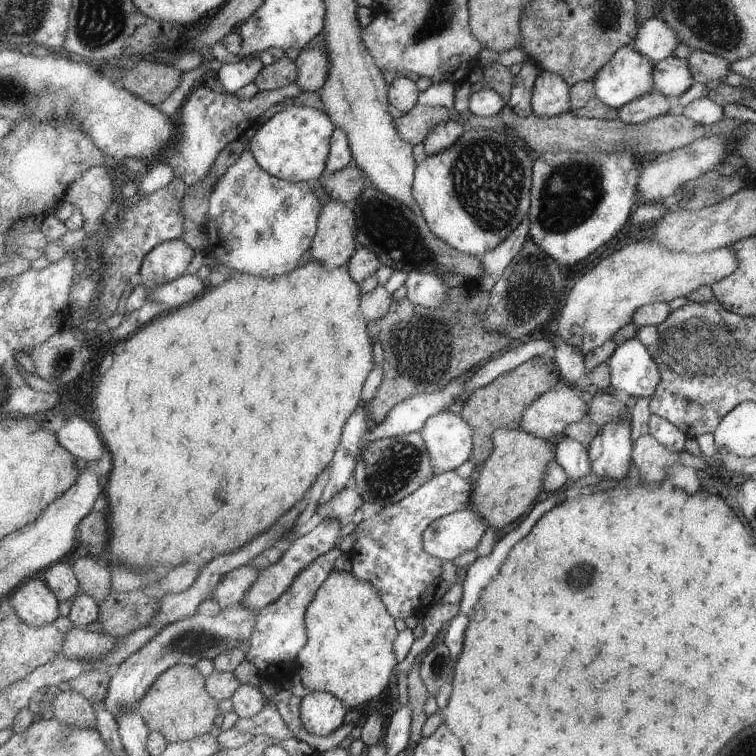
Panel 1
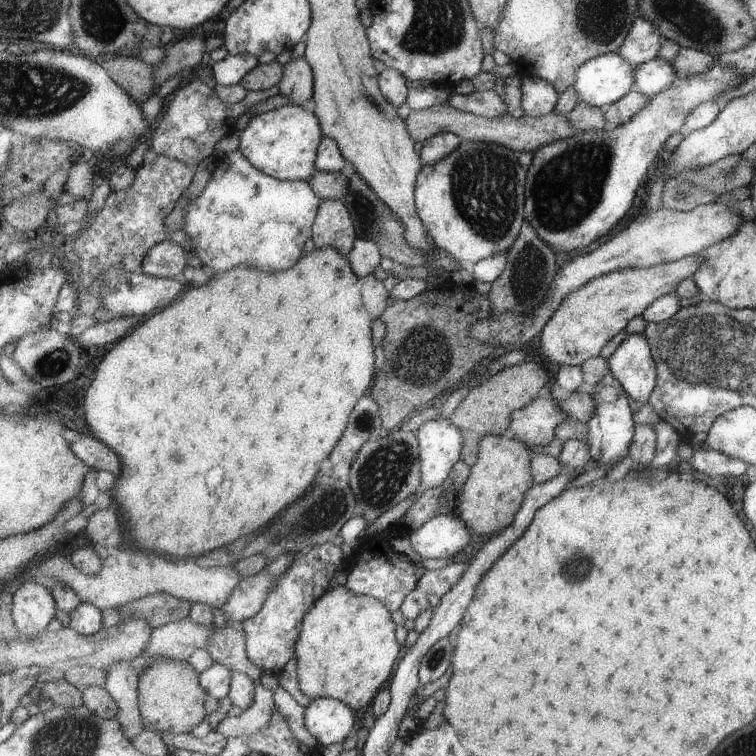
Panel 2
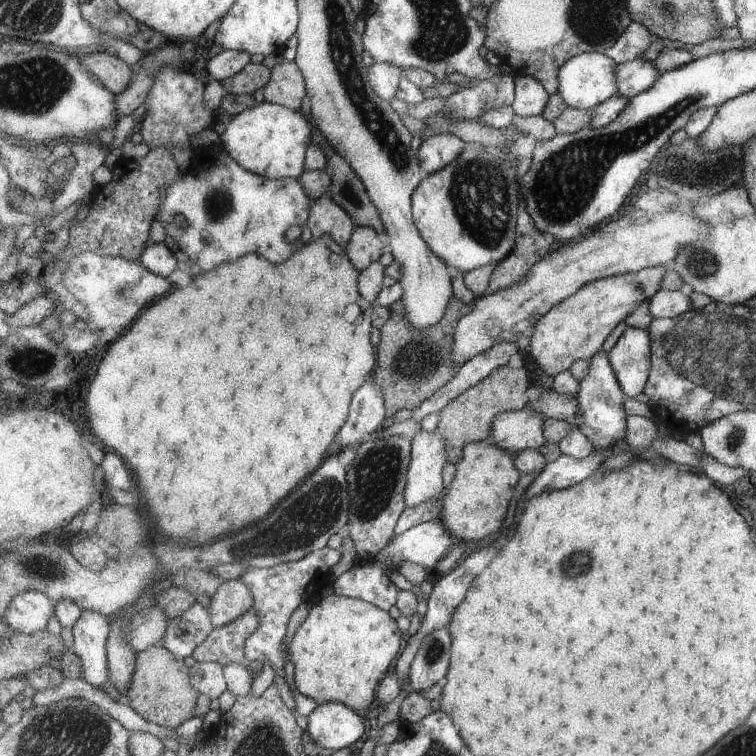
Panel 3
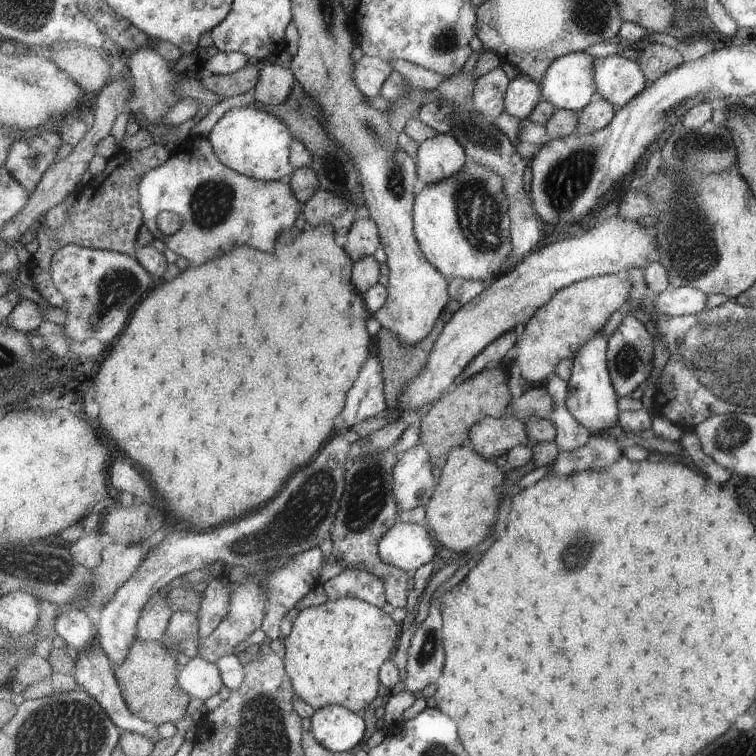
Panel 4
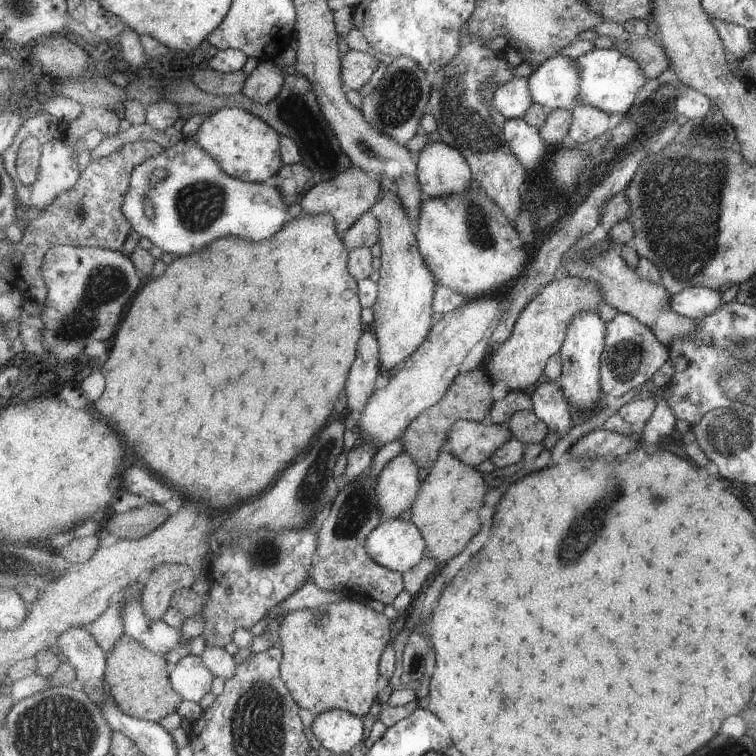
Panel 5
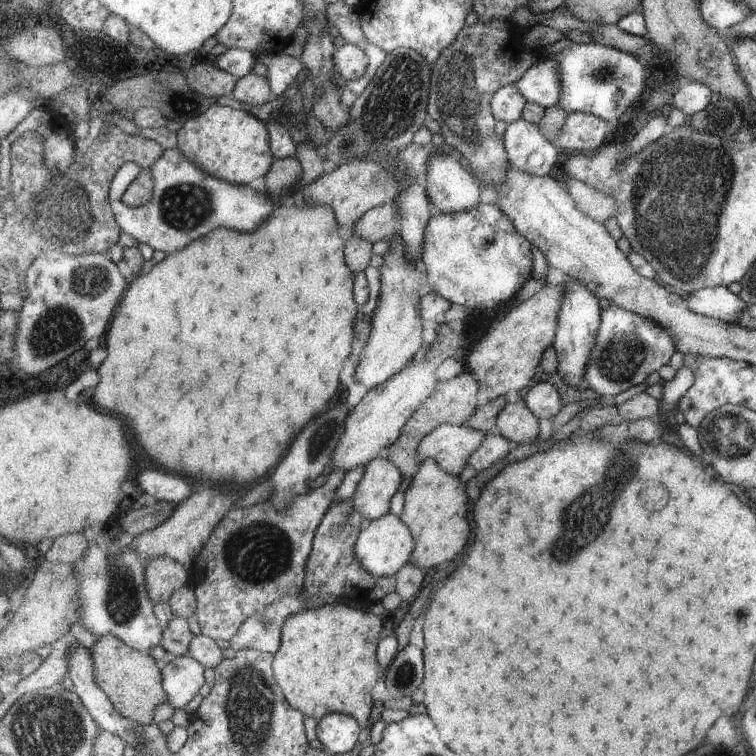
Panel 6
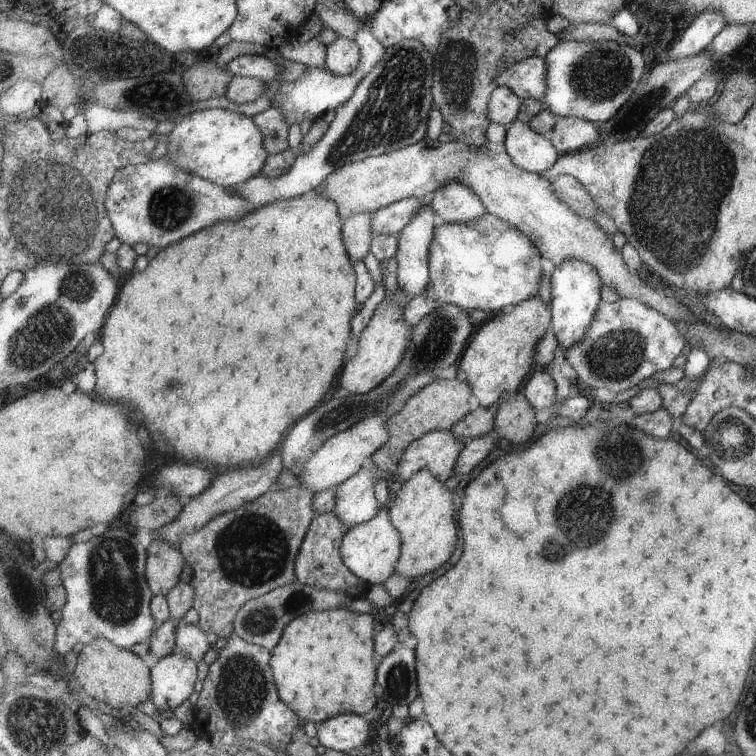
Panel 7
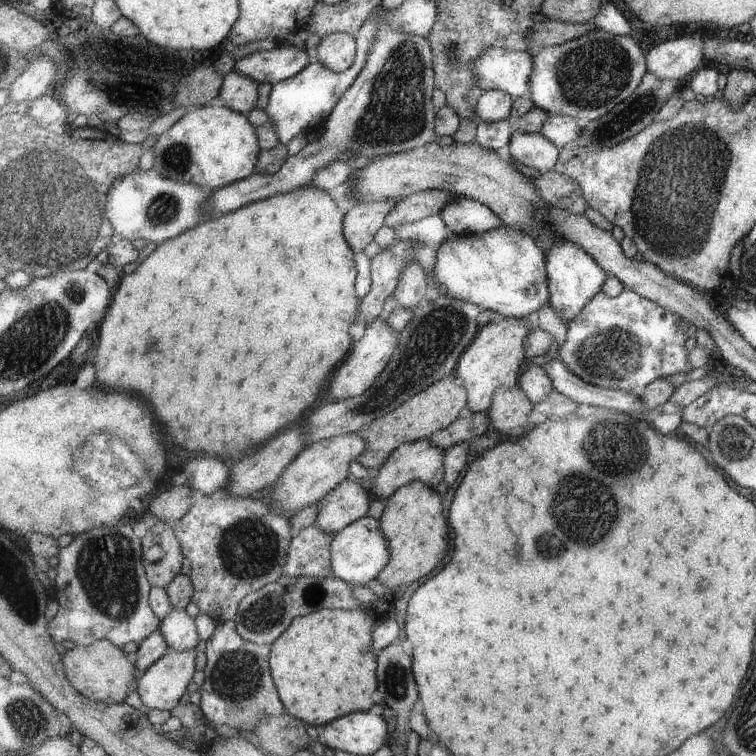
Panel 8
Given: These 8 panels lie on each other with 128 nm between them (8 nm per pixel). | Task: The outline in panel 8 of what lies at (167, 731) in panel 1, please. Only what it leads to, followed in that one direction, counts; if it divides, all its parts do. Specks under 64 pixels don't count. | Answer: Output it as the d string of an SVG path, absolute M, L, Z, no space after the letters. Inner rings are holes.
M107 639L89 646L75 645L63 655L63 666L75 690L95 701L105 704L124 703L129 694L137 691L135 684L140 675L134 657L123 652L122 647L115 646L114 642L109 642Z

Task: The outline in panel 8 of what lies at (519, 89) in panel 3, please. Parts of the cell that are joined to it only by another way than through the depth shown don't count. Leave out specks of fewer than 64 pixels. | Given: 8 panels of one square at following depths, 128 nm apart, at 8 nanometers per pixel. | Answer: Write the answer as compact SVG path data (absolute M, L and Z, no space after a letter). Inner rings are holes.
M503 90L485 91L477 104L475 122L479 124L480 122L501 122L510 119L515 99L509 92L503 92Z

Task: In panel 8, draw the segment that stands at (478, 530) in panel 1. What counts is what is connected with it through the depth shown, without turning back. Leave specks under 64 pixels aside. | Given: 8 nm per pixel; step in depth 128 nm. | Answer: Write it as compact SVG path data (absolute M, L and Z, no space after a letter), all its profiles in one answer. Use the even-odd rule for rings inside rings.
M365 516L336 533L332 544L333 574L348 582L354 589L379 578L391 562L391 546L381 530L380 519Z

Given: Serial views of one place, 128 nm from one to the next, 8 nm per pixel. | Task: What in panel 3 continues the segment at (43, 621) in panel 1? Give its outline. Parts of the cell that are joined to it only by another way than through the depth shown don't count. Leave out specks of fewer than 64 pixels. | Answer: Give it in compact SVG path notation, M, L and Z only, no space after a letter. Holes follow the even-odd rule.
M27 590L13 598L13 602L9 604L9 608L5 612L4 619L17 632L27 635L35 634L48 628L49 621L55 616L55 607L55 602L45 592L41 592L41 590Z

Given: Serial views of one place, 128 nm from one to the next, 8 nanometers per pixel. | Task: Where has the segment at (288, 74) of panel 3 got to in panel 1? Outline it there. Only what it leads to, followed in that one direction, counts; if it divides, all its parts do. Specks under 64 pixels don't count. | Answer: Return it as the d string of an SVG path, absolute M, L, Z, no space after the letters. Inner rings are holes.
M325 42L303 49L296 58L299 66L297 84L307 92L321 91L329 78L329 54Z

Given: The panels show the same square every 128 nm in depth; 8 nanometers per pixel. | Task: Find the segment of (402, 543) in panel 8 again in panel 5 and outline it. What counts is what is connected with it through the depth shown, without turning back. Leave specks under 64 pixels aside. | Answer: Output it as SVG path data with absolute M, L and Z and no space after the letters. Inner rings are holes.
M443 450L423 480L421 492L410 510L411 521L419 527L426 539L429 550L427 556L434 557L437 562L455 558L481 530L479 510L490 487L485 482L485 473L479 472L476 467L463 462L453 452Z

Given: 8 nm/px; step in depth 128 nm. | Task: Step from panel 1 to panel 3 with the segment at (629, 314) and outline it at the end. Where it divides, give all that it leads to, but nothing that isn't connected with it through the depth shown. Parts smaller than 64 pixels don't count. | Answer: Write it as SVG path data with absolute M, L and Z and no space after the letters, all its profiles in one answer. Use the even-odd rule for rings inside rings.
M665 266L651 267L641 270L637 274L605 277L586 284L577 294L573 294L567 300L563 300L557 306L554 306L547 316L537 322L531 338L529 351L533 360L535 360L535 365L545 374L556 377L563 371L569 371L575 362L592 359L602 350L607 338L613 334L615 328L621 322L626 322L626 318L631 312L641 308L645 302L650 301L661 290L665 270L667 270Z

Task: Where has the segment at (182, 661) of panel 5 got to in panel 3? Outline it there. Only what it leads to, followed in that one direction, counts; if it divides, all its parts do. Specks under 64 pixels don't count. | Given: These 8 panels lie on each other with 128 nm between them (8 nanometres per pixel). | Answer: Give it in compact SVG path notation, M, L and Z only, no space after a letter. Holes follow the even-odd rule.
M197 661L192 667L191 684L210 699L219 698L228 690L225 665L211 661Z

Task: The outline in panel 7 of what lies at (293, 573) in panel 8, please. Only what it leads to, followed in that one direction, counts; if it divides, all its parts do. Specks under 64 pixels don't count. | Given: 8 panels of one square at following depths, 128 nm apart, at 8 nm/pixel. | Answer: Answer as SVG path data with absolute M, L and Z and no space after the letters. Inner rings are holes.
M333 513L317 515L311 522L310 530L306 533L305 541L299 550L296 559L296 578L301 584L317 586L321 589L343 592L352 598L364 597L368 586L362 582L349 568L343 563L340 549L343 538L349 530L345 527Z

